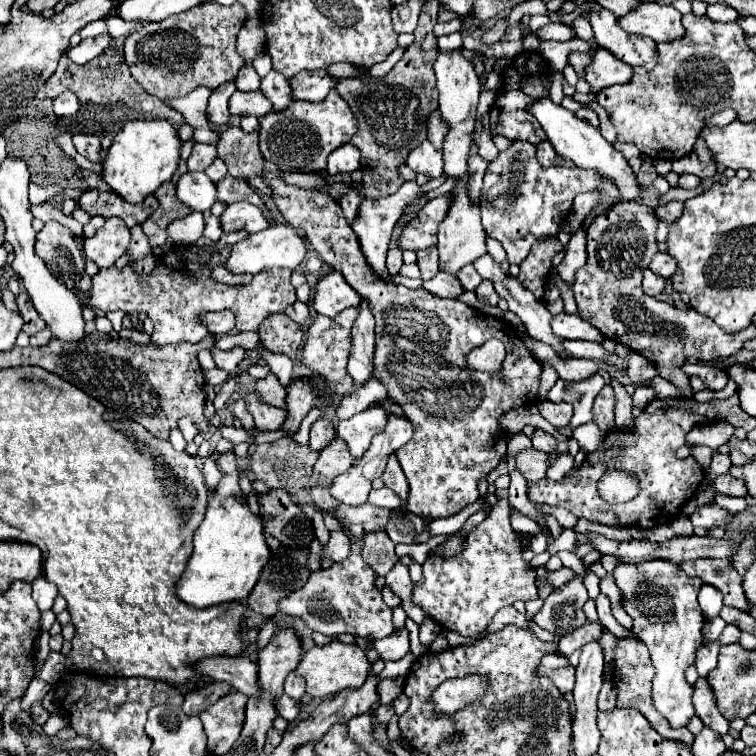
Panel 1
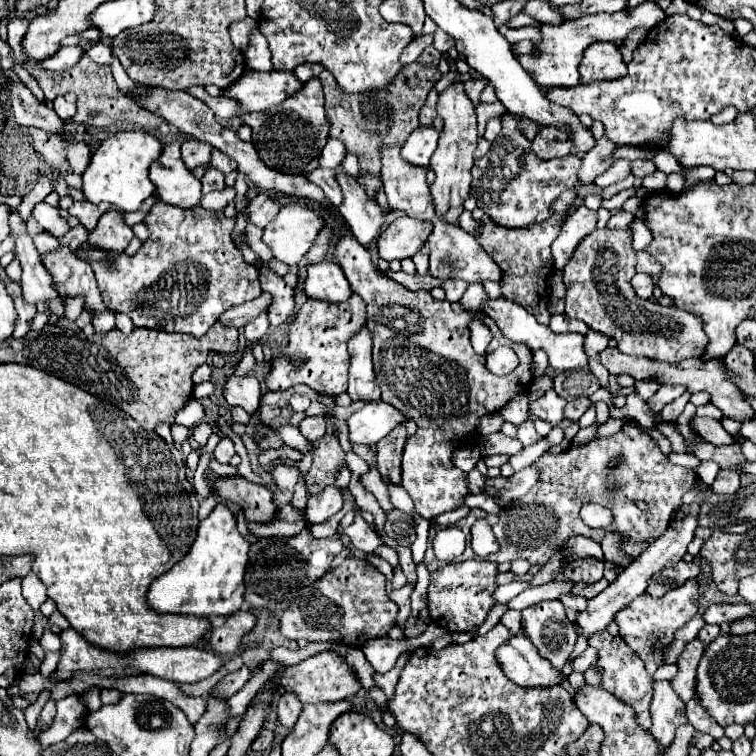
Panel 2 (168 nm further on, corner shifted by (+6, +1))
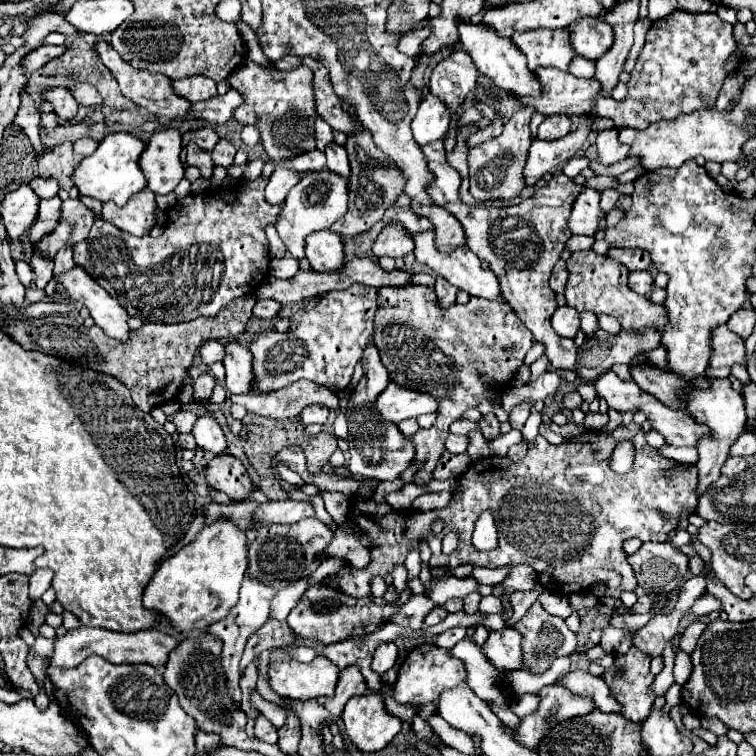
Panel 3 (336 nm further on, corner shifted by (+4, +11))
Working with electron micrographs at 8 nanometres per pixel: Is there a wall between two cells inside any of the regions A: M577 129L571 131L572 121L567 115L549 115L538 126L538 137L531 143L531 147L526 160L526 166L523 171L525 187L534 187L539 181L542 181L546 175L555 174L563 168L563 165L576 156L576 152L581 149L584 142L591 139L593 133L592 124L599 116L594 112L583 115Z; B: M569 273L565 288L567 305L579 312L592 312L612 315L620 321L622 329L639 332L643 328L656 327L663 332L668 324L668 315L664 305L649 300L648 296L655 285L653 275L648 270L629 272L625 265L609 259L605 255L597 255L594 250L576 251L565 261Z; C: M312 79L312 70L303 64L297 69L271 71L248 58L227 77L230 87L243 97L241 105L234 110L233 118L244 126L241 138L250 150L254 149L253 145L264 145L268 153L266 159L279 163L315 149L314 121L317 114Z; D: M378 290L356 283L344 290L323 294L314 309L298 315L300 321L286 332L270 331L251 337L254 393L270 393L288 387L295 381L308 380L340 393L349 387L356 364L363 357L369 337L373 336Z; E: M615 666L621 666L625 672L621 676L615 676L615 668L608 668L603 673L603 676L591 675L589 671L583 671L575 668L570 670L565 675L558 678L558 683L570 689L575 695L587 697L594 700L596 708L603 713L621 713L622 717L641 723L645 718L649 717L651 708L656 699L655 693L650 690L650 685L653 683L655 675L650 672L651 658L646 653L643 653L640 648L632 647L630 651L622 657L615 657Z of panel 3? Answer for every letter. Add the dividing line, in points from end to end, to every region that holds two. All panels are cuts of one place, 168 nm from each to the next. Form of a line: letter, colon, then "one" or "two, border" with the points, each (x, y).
A: two, border (571, 131), (553, 140), (536, 138)
B: two, border (629, 272), (627, 275), (627, 286), (647, 297)
C: two, border (244, 126), (250, 124), (257, 129), (260, 144)
D: one
E: two, border (603, 676), (602, 678), (609, 686), (609, 693), (619, 705), (621, 712)

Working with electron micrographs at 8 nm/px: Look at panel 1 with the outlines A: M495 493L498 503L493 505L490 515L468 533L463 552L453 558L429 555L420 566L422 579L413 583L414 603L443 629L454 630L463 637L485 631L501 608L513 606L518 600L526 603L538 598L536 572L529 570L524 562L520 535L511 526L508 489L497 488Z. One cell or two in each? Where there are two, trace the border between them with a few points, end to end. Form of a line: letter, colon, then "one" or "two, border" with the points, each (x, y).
A: one

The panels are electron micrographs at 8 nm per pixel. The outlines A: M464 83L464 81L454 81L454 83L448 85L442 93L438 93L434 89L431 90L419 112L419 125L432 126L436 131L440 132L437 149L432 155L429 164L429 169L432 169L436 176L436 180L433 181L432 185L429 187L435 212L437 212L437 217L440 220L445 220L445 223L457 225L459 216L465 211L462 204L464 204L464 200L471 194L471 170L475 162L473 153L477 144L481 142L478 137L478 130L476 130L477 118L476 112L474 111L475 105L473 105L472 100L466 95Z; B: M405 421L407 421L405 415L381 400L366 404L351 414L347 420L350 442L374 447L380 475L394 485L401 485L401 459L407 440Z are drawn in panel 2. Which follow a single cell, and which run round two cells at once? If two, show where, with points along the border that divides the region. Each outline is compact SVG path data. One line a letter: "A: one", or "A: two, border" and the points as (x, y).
A: two, border (439, 93), (435, 103), (435, 110), (442, 122), (440, 132)
B: two, border (403, 423), (400, 422), (396, 425), (374, 447)

